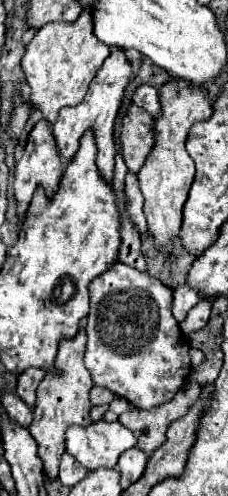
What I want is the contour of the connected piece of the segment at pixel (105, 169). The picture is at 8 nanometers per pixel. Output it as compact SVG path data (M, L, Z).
M116 48L108 58L106 62L102 64L102 68L96 72L94 80L90 82L88 86L88 94L86 98L74 106L74 108L62 108L58 112L58 120L52 124L52 134L54 134L54 140L56 140L56 148L62 156L64 162L68 162L78 146L80 146L80 138L86 130L94 130L94 140L98 144L98 156L96 156L96 166L98 166L98 172L102 178L106 178L106 182L112 184L112 178L114 178L114 118L118 114L118 108L120 108L120 100L124 96L124 88L126 84L130 82L132 78L132 68L124 56L124 52L120 48Z

